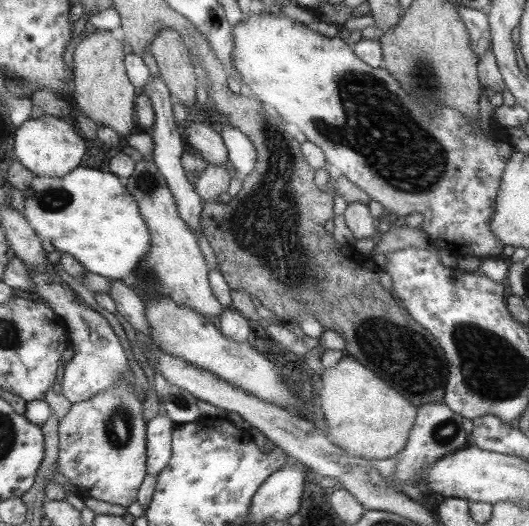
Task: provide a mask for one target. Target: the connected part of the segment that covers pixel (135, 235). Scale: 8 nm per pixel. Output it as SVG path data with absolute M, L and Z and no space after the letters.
M75 167L64 178L43 178L34 176L31 192L25 197L23 214L35 233L51 243L57 251L73 255L86 270L110 280L122 280L133 273L143 256L149 254L152 245L150 227L143 219L138 201L121 184L118 175L105 167Z

